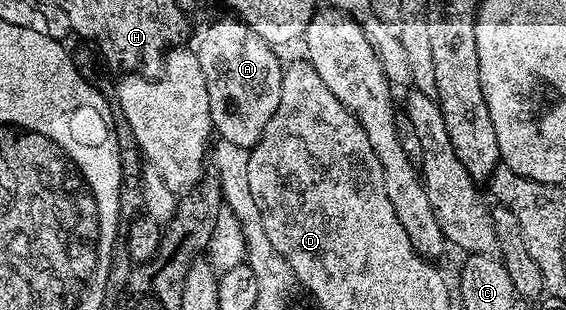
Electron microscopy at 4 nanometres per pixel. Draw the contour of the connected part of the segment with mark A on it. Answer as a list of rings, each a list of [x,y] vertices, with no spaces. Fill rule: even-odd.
[[[231,18],[232,20],[216,20],[204,33],[200,36],[200,41],[194,44],[194,51],[198,58],[198,66],[202,66],[202,75],[206,77],[206,94],[210,94],[210,118],[215,135],[226,142],[234,142],[234,146],[242,146],[251,150],[258,142],[258,138],[262,134],[262,130],[266,130],[266,122],[270,122],[270,118],[274,114],[274,110],[278,110],[278,98],[282,94],[282,78],[284,77],[284,68],[280,60],[276,57],[277,49],[271,44],[267,44],[262,37],[254,34],[254,30],[250,30],[250,26],[239,18]]]

